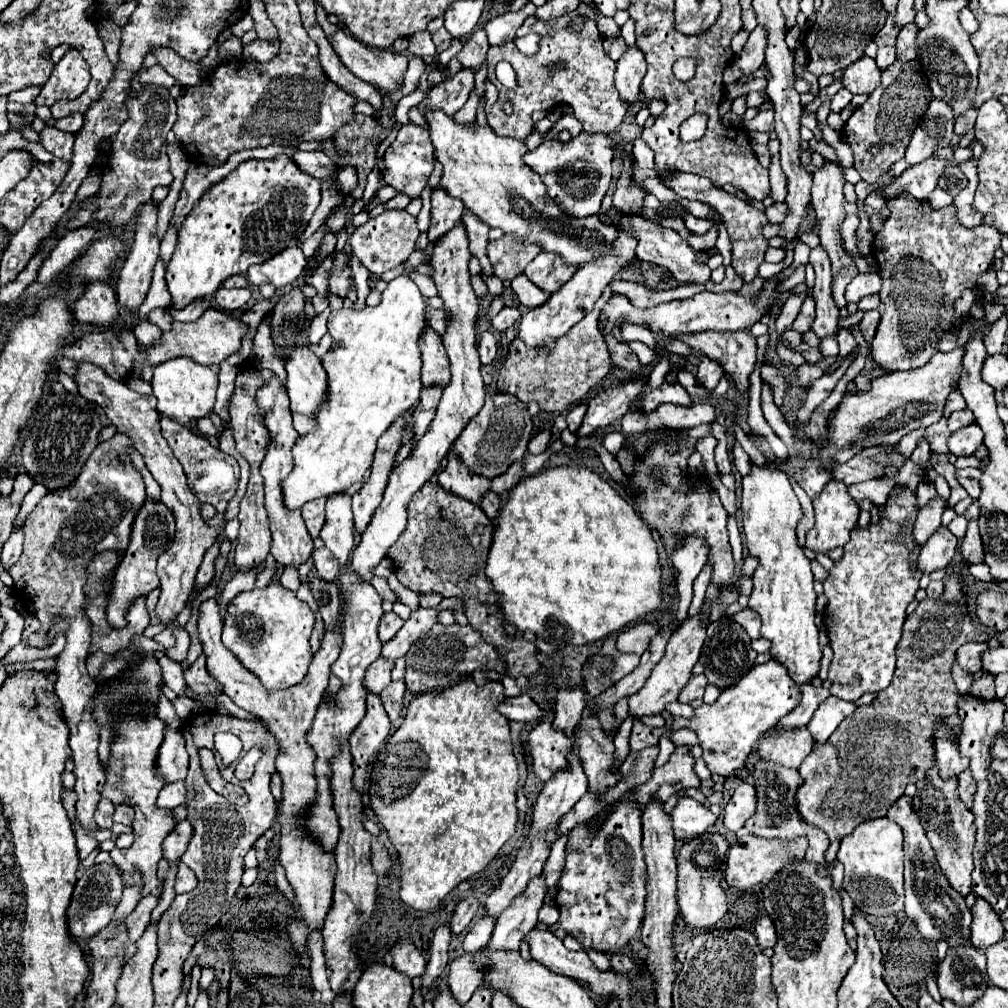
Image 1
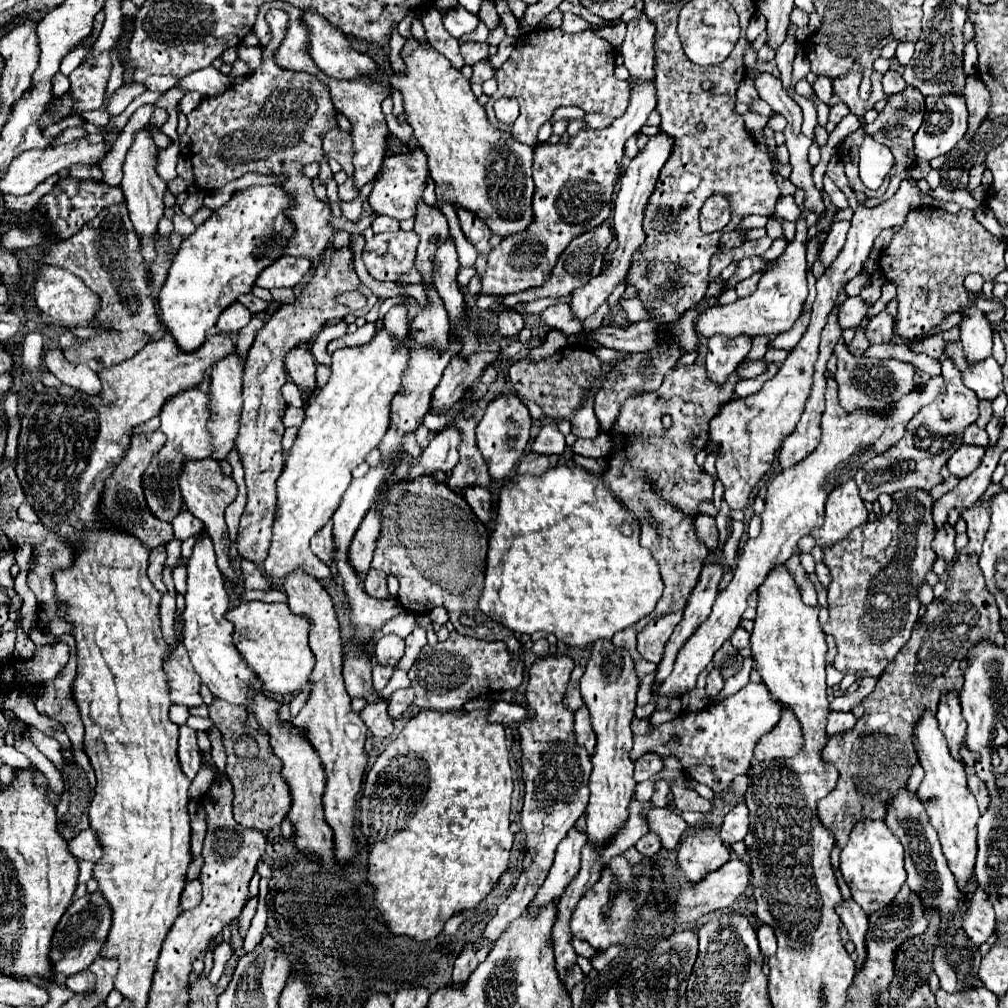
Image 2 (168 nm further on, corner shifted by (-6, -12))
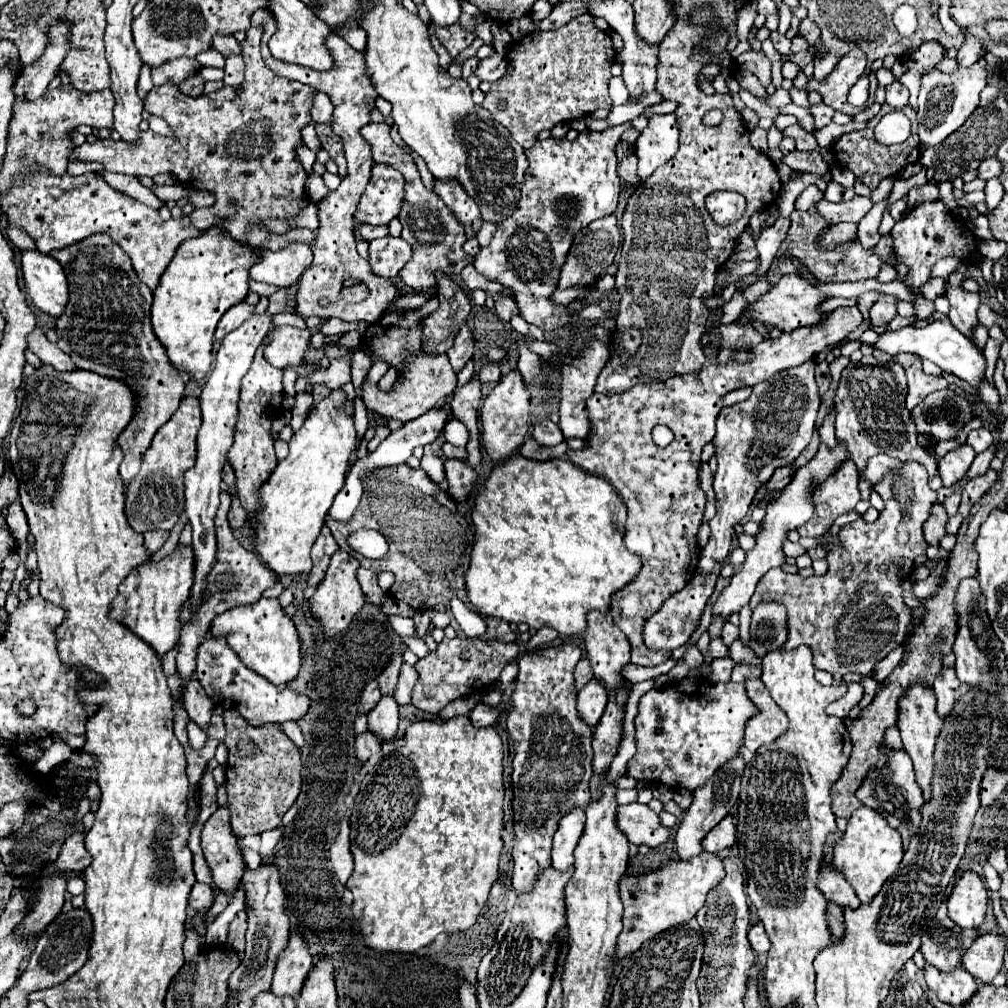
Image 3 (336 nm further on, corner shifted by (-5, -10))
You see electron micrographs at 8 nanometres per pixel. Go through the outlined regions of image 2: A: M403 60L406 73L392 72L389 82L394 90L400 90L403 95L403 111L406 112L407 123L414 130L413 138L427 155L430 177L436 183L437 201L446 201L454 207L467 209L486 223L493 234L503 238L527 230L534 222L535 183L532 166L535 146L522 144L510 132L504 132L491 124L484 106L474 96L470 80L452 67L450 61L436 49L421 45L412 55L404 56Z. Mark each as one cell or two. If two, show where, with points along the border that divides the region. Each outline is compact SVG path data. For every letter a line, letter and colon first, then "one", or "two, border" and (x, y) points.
A: one

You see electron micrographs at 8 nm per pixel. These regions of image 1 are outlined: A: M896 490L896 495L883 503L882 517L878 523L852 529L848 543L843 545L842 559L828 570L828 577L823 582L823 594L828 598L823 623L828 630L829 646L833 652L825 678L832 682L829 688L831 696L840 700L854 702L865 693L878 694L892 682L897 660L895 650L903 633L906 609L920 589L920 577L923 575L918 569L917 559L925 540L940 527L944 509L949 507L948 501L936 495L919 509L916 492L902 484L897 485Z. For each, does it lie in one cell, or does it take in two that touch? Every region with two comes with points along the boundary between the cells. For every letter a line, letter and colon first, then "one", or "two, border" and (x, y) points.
A: two, border (919, 509), (912, 523), (912, 538), (921, 547)

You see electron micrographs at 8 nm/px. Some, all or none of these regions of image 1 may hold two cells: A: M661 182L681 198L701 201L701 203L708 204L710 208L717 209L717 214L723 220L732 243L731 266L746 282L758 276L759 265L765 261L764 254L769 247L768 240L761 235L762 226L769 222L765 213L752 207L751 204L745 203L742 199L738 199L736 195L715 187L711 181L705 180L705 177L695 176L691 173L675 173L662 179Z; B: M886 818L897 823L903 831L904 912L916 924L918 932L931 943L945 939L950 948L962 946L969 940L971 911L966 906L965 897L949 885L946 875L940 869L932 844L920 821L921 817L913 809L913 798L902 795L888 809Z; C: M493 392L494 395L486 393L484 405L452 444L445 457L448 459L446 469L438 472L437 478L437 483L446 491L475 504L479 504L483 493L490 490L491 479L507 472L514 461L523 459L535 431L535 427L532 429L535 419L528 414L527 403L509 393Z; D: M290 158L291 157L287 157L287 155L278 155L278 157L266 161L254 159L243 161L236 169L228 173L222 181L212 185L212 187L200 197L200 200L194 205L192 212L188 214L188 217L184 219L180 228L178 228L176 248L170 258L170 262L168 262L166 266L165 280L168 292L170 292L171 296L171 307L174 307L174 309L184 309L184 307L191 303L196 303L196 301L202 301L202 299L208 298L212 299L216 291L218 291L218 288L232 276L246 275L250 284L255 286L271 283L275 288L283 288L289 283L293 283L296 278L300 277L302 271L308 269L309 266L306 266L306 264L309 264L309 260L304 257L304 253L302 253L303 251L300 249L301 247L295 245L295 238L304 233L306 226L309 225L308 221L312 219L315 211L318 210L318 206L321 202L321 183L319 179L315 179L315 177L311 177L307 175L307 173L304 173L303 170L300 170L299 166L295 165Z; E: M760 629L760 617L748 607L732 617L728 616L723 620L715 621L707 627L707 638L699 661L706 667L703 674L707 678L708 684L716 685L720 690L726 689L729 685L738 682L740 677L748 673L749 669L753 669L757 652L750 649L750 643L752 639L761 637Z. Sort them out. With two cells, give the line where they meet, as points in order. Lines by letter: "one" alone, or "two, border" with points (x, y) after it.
A: one
B: one
C: two, border (451, 450), (453, 449), (457, 452), (461, 460), (476, 473), (490, 480)
D: two, border (294, 245), (287, 246), (262, 263), (253, 264), (246, 274)
E: two, border (730, 618), (744, 630), (750, 640)

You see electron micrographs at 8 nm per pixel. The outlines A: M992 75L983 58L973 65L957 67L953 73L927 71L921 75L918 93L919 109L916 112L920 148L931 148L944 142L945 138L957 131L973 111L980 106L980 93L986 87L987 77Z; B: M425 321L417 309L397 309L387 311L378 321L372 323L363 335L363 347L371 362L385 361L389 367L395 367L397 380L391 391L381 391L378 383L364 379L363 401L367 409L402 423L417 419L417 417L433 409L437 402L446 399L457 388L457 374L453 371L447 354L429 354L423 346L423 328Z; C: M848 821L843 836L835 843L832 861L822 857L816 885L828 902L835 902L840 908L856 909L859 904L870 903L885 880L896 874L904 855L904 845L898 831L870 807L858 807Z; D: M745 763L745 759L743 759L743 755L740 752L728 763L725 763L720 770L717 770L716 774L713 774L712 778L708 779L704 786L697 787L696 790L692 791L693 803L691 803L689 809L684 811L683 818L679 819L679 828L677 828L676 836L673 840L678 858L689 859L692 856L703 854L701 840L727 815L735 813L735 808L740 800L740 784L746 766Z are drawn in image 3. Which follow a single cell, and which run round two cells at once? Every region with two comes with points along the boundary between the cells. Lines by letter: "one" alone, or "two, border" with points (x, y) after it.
A: one
B: one
C: two, border (832, 860), (836, 868), (852, 886), (861, 903)
D: one

